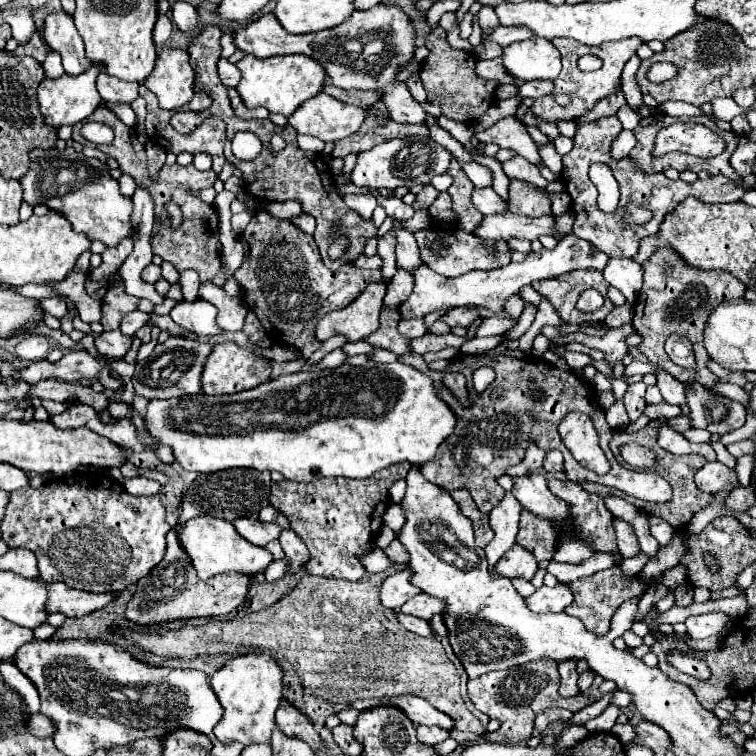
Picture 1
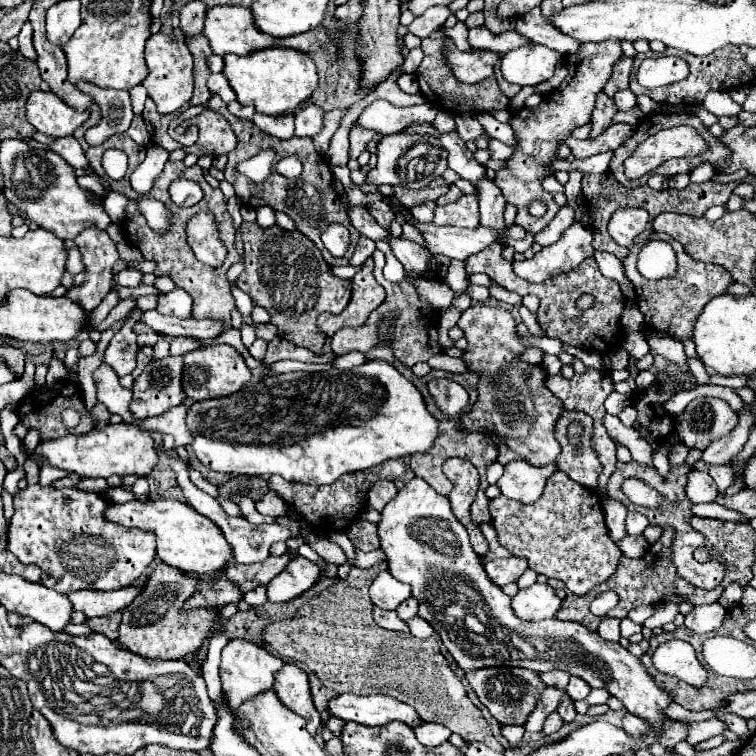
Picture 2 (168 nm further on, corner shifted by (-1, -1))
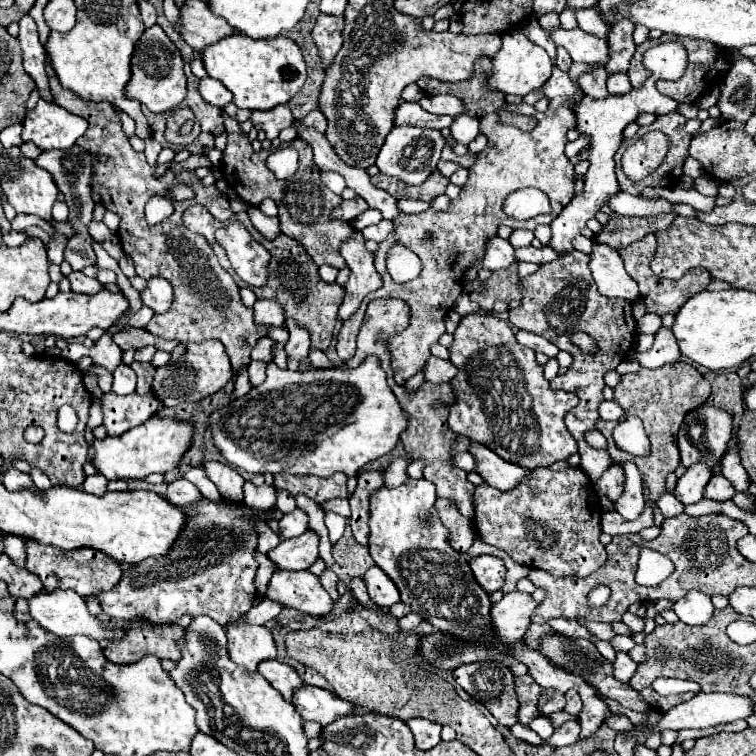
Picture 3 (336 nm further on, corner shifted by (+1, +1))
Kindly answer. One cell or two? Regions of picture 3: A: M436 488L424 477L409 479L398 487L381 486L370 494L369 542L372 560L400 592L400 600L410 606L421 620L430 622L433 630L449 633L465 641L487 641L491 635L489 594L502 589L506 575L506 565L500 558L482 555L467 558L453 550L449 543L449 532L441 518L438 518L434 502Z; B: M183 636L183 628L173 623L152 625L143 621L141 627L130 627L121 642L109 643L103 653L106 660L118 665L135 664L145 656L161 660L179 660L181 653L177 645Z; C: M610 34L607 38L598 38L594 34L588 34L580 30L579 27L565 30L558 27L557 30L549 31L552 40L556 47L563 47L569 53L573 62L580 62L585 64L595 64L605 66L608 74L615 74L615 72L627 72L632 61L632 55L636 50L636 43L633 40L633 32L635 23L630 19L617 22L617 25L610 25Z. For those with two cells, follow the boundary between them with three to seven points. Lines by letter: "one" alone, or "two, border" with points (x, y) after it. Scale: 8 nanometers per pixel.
A: two, border (468, 559), (473, 578), (489, 593)
B: one
C: two, border (607, 37), (609, 57), (605, 65)

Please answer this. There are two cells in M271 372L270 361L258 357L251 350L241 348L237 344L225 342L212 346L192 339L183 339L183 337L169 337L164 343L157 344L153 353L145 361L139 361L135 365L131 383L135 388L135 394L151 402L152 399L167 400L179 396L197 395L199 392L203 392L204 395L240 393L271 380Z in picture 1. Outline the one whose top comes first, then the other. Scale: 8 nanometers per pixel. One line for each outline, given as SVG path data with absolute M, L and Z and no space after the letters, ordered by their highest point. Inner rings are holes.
M169 337L164 343L157 344L153 353L135 365L135 372L131 377L134 392L145 397L150 402L152 399L171 399L185 395L197 395L201 392L200 373L203 364L212 351L212 345L200 343L183 337Z
M231 342L220 343L212 346L212 351L203 364L203 372L200 373L201 392L204 395L240 393L271 380L271 372L270 361L258 357L251 350Z

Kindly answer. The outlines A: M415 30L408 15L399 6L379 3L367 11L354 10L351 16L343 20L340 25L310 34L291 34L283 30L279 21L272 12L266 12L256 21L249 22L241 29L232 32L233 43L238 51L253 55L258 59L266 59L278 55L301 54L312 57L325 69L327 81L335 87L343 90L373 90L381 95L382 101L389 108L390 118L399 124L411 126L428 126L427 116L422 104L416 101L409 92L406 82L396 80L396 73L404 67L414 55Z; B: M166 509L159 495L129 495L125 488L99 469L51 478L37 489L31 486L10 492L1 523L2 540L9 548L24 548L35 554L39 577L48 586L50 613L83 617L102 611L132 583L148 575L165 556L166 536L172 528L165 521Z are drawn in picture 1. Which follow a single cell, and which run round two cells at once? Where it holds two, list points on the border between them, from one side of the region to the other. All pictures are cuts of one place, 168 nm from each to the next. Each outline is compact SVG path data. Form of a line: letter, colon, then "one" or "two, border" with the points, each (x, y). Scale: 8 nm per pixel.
A: one
B: two, border (47, 585), (50, 582), (61, 581), (72, 588), (81, 588), (93, 592), (119, 592)

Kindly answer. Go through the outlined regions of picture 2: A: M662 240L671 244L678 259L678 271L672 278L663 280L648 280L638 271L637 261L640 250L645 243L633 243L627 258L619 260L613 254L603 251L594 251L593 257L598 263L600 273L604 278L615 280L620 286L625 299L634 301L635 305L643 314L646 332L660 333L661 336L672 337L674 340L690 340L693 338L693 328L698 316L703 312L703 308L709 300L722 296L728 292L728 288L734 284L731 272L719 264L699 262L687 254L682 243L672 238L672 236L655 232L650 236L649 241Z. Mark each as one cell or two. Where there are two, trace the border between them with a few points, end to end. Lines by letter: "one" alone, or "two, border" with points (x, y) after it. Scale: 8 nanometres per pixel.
A: two, border (623, 260), (624, 273), (634, 288), (633, 300)

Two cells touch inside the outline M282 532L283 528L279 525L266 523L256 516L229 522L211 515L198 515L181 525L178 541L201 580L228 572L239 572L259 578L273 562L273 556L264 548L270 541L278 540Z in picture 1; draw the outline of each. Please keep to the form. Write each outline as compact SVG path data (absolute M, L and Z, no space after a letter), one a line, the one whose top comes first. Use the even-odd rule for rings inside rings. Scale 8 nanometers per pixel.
M198 515L188 519L179 528L178 541L201 580L228 572L239 572L259 578L273 562L273 556L267 549L257 547L243 539L232 527L231 522L211 515Z
M256 516L242 517L231 521L237 533L257 547L265 548L270 541L278 540L283 528L275 523L266 523Z

